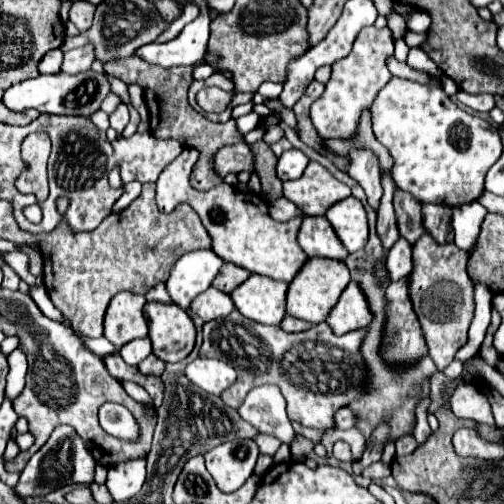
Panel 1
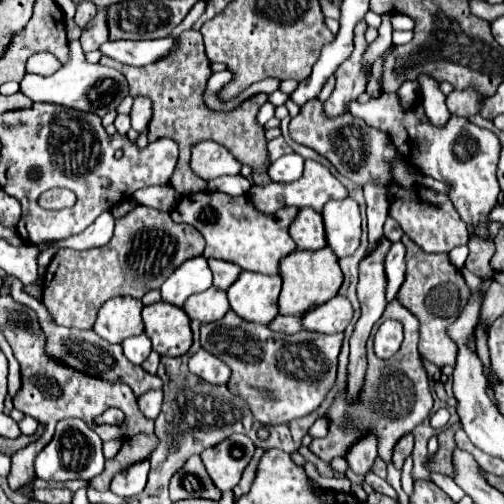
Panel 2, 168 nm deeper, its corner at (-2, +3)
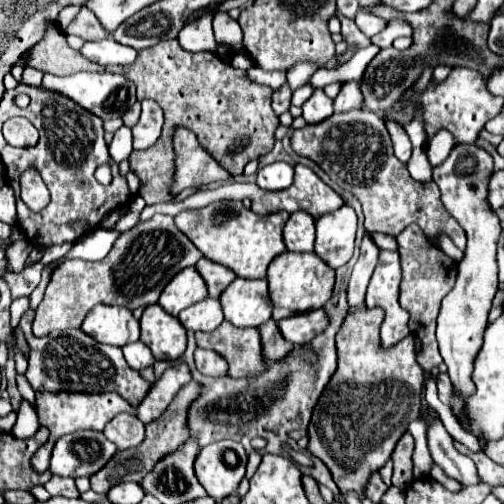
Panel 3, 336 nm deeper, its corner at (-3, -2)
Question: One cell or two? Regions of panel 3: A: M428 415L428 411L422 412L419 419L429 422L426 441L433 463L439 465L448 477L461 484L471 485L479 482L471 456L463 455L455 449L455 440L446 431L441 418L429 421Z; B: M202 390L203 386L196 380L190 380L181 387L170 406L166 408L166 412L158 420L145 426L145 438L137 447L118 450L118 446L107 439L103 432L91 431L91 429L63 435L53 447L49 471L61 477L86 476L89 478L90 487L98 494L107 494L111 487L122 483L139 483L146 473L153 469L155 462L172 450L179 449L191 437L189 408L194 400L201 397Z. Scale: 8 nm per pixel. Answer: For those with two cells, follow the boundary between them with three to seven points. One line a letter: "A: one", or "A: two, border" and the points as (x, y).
A: one
B: two, border (118, 450), (103, 465), (89, 478)

